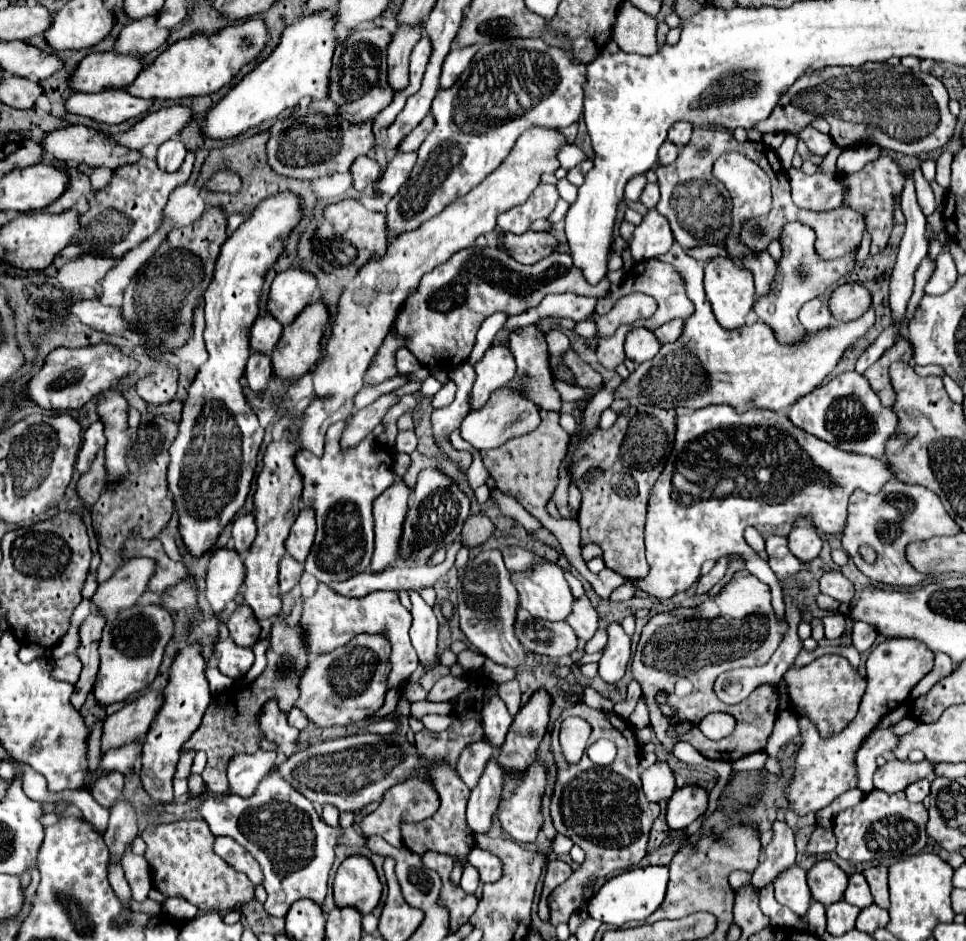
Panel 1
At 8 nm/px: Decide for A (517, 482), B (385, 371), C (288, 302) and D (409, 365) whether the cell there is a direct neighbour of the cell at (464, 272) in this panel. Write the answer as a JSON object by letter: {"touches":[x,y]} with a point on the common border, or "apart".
{"A":"apart","B":{"touches":[400,335]},"C":"apart","D":{"touches":[413,355]}}

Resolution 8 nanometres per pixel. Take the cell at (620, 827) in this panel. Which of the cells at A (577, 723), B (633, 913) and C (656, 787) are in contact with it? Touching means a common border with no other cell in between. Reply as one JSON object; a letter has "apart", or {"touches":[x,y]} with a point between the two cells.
{"A":{"touches":[559,741]},"B":{"touches":[624,870]},"C":{"touches":[643,790]}}

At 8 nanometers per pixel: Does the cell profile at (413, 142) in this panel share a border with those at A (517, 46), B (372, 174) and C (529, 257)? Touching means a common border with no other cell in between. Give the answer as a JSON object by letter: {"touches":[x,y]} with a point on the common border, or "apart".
{"A":{"touches":[429,131]},"B":"apart","C":"apart"}

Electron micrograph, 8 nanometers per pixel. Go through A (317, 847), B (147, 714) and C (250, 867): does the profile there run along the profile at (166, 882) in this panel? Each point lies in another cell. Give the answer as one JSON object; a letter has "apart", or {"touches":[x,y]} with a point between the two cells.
{"A":{"touches":[206,825]},"B":"apart","C":{"touches":[230,864]}}

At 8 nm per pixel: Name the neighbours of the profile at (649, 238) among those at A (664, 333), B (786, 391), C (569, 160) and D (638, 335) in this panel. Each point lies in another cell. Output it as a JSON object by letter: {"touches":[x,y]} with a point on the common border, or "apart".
{"A":"apart","B":{"touches":[667,251]},"C":"apart","D":"apart"}

